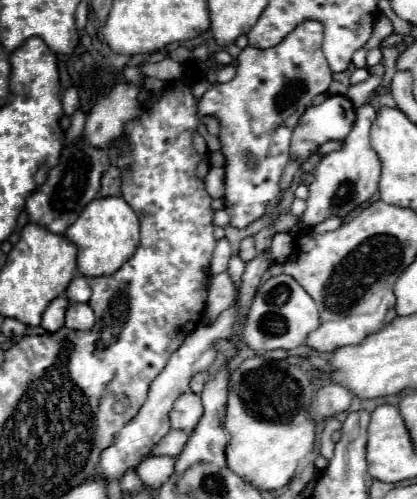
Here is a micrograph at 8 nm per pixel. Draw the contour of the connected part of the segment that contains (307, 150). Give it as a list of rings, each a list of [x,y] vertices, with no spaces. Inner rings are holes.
[[[328,96],[322,104],[308,108],[292,134],[290,154],[304,162],[316,148],[330,138],[344,138],[356,120],[354,104],[346,96]]]

